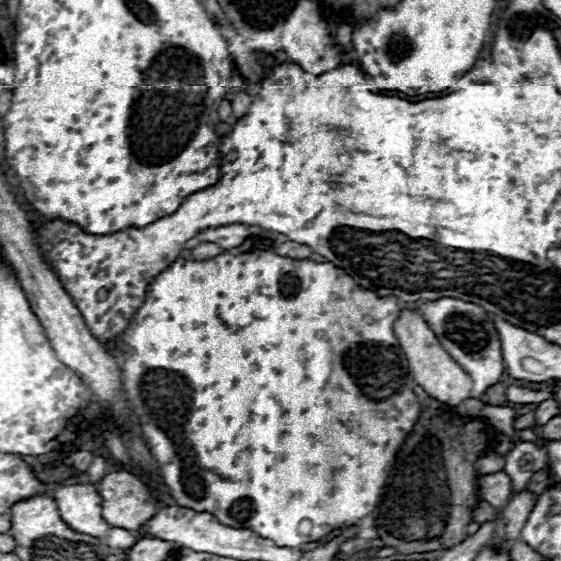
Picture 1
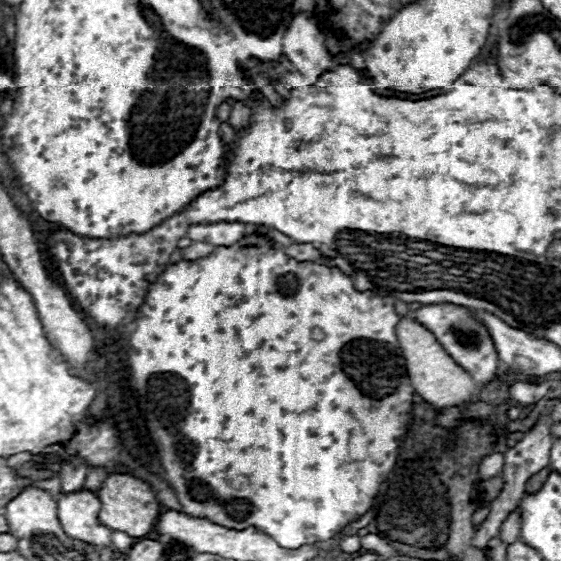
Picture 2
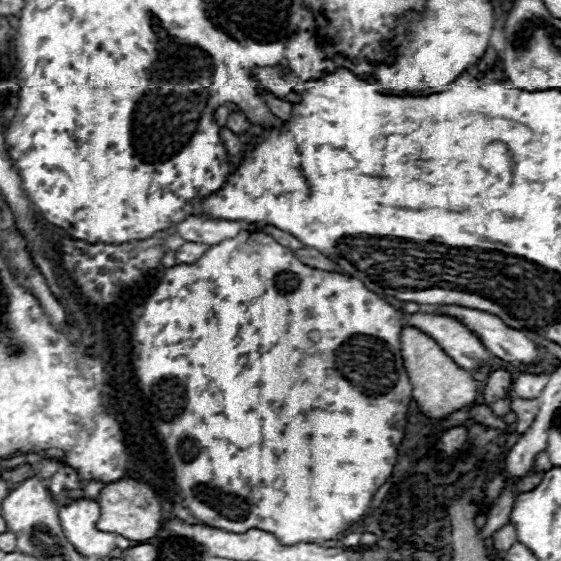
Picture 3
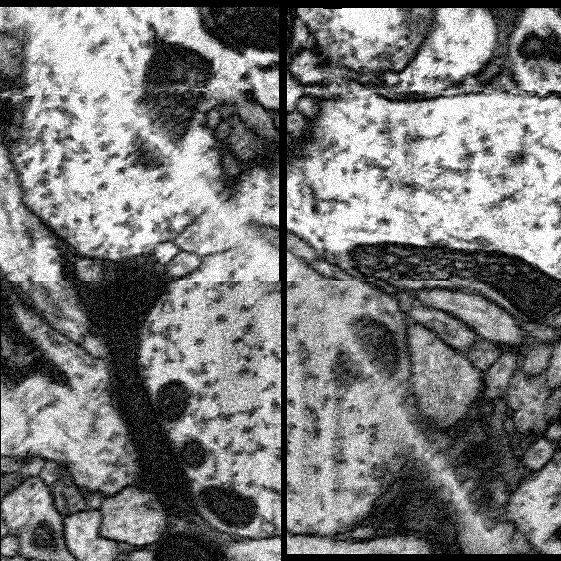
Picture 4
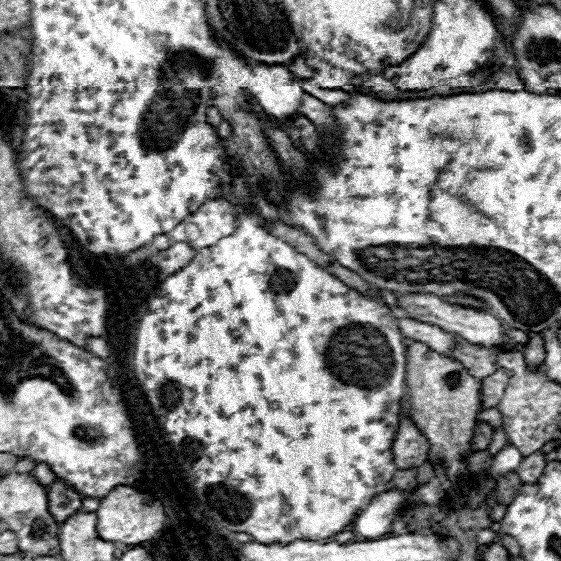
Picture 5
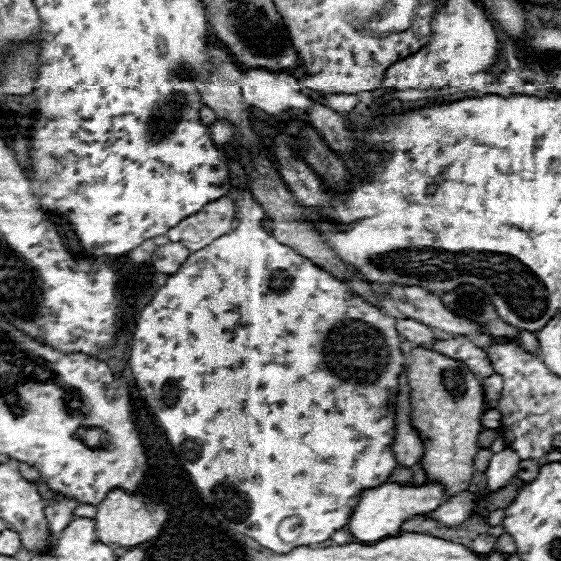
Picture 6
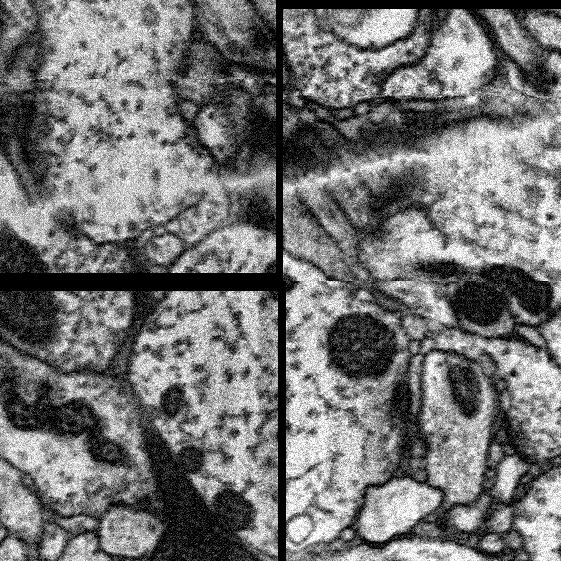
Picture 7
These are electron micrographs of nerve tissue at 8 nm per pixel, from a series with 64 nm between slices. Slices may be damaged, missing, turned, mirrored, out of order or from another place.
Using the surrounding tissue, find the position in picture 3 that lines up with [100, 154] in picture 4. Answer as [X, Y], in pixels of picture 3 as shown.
[99, 144]

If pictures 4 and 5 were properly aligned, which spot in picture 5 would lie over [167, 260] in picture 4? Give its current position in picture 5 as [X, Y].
[166, 250]

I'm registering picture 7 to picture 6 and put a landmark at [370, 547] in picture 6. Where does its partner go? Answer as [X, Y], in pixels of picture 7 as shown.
[380, 546]

